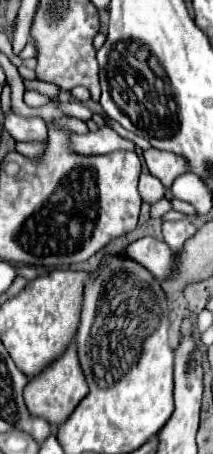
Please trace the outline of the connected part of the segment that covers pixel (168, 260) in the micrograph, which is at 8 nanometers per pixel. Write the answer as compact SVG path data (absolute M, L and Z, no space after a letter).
M143 237L139 241L133 241L125 247L123 251L125 257L135 259L135 263L147 267L157 279L167 279L173 273L173 261L175 255L167 247L167 243L153 239L153 237Z

